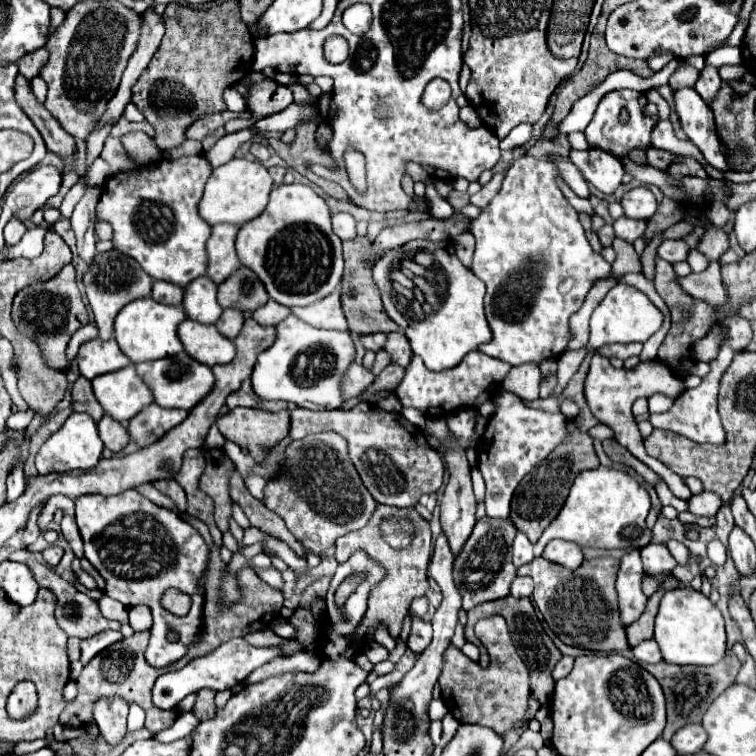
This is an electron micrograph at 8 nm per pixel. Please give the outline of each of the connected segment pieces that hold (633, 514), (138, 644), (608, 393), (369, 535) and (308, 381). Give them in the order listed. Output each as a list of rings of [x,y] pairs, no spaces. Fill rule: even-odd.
[[[603,465],[591,471],[582,471],[575,477],[571,493],[559,517],[543,531],[543,537],[535,543],[535,557],[543,555],[543,549],[551,539],[569,539],[579,547],[641,549],[649,545],[653,539],[651,529],[647,529],[645,525],[649,509],[649,493],[629,473]]]
[[[149,631],[135,633],[129,639],[121,639],[119,643],[111,645],[111,647],[121,647],[121,651],[105,649],[103,653],[95,655],[91,659],[91,663],[87,663],[83,667],[83,671],[81,671],[79,679],[77,679],[77,687],[79,687],[77,701],[91,705],[99,697],[121,695],[121,697],[127,699],[127,703],[137,703],[137,705],[141,705],[145,709],[147,721],[145,721],[144,726],[150,732],[156,734],[167,729],[175,721],[175,711],[163,713],[161,709],[155,709],[155,705],[151,705],[151,689],[153,689],[153,683],[155,683],[155,679],[159,677],[161,671],[157,671],[155,667],[151,667],[145,661],[145,655],[143,653],[145,653],[145,647],[147,647],[147,637],[149,637]]]
[[[599,353],[593,355],[591,369],[589,369],[589,375],[587,375],[587,381],[585,381],[585,397],[587,397],[587,405],[589,405],[591,413],[601,423],[605,423],[607,427],[611,427],[615,431],[617,443],[621,443],[631,455],[635,455],[639,461],[643,461],[647,467],[651,467],[661,479],[665,479],[665,483],[669,485],[669,489],[673,491],[675,497],[679,497],[683,501],[689,501],[691,491],[685,485],[685,481],[679,475],[675,475],[671,469],[667,469],[661,461],[657,461],[657,459],[653,459],[651,455],[645,453],[643,437],[641,437],[641,433],[637,429],[637,423],[633,421],[633,415],[631,415],[631,405],[639,397],[651,397],[653,393],[663,393],[663,395],[669,395],[669,397],[675,399],[675,397],[679,397],[681,391],[685,391],[683,381],[677,379],[669,367],[659,365],[657,361],[639,363],[635,369],[615,369],[609,363],[609,359],[599,355]]]
[[[377,505],[371,521],[365,525],[365,529],[361,529],[359,533],[349,533],[339,537],[339,541],[335,543],[335,559],[337,563],[345,561],[341,559],[341,553],[349,553],[347,557],[351,557],[355,551],[363,551],[367,553],[373,561],[377,561],[383,569],[385,569],[385,577],[369,591],[369,599],[367,599],[367,613],[363,619],[363,625],[359,625],[359,639],[371,641],[377,623],[387,623],[389,633],[393,639],[397,639],[401,635],[401,627],[403,627],[403,619],[409,613],[409,605],[415,597],[421,597],[427,593],[429,589],[429,579],[427,579],[427,565],[431,559],[431,531],[429,531],[429,523],[413,509],[399,509],[399,507],[389,507],[389,505]],[[387,517],[405,517],[413,523],[415,533],[413,533],[413,541],[409,547],[405,549],[393,549],[383,537],[381,537],[381,521]]]
[[[295,315],[275,325],[275,343],[257,357],[251,381],[261,399],[287,401],[303,409],[323,411],[341,409],[345,397],[341,393],[341,381],[355,359],[355,345],[351,333],[317,329]]]

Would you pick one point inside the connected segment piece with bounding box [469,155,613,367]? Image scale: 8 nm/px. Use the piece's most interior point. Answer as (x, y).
(532, 253)

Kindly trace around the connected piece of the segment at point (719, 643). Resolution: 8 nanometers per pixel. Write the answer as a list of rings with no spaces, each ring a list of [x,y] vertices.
[[[691,587],[671,589],[663,595],[655,619],[655,641],[667,663],[675,665],[715,665],[727,649],[725,621],[717,605]]]

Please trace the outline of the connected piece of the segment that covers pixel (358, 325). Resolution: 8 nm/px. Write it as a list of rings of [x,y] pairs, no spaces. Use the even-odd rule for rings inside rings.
[[[357,237],[355,241],[345,243],[345,273],[343,273],[343,283],[341,283],[343,285],[343,289],[341,289],[343,313],[345,313],[351,333],[357,333],[357,335],[391,333],[391,331],[397,331],[399,327],[395,325],[395,321],[391,321],[387,317],[383,303],[381,303],[381,293],[375,287],[375,281],[371,281],[371,269],[367,265],[363,265],[363,261],[361,261],[363,253],[367,255],[367,249],[369,249],[369,241],[365,237]]]

